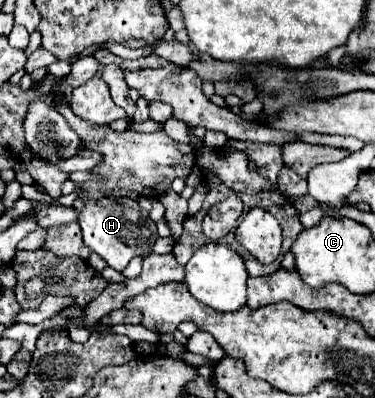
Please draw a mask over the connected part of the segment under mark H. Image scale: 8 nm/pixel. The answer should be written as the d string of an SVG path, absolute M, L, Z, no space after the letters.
M100 198L100 200L76 200L72 206L78 212L78 224L84 232L84 244L100 254L108 266L122 272L134 256L150 254L150 244L158 238L156 224L142 218L142 208L130 198Z

